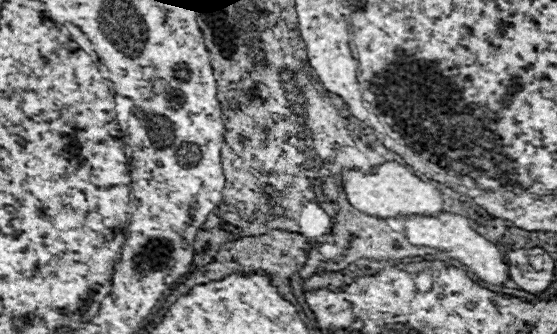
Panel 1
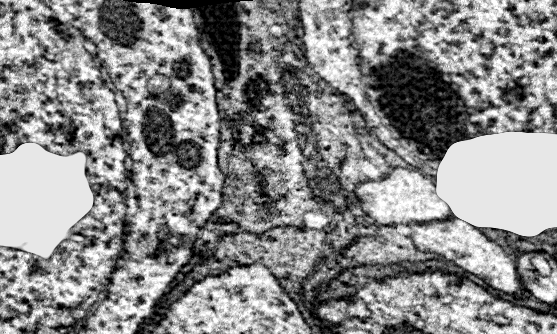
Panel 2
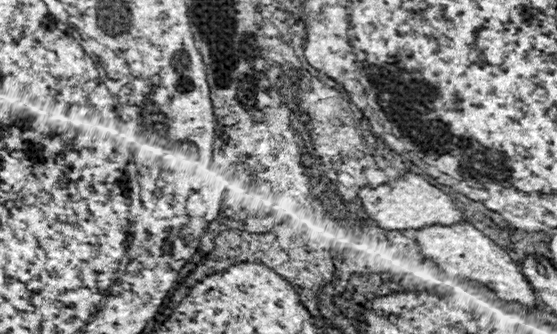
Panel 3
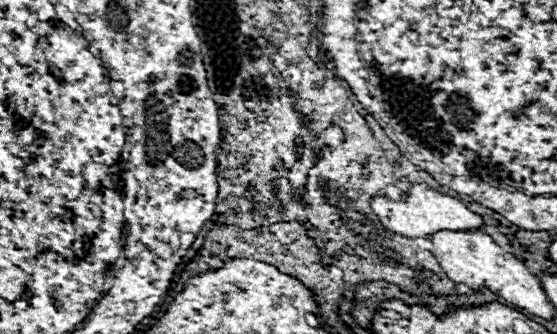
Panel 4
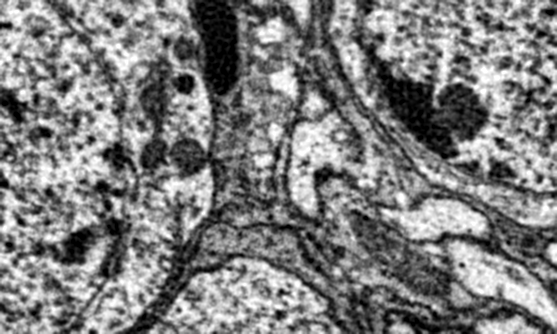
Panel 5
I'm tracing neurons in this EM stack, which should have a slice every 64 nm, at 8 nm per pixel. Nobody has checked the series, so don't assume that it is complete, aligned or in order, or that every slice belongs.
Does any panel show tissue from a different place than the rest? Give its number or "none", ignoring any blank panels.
none

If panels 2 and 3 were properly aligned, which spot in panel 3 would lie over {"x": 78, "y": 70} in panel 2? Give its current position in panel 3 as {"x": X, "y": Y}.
{"x": 74, "y": 68}

